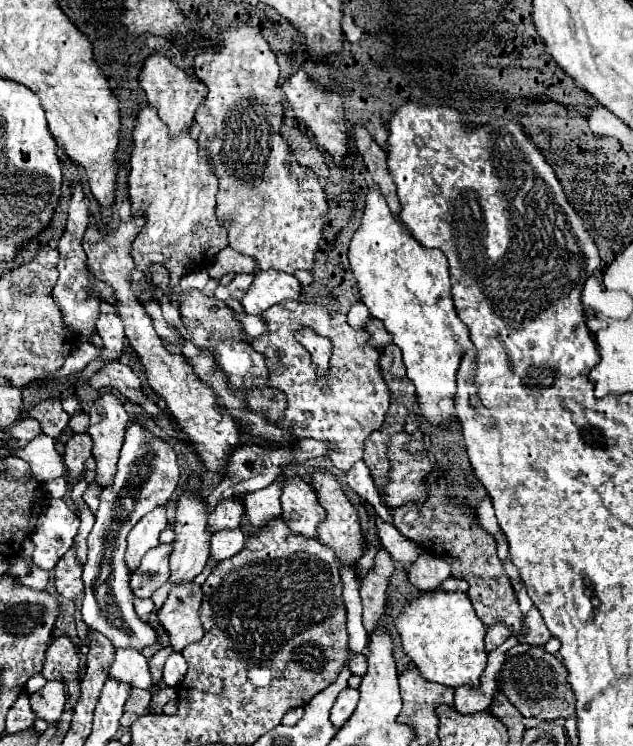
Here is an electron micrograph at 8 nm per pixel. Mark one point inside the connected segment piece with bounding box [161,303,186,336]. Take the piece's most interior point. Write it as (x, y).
(170, 312)

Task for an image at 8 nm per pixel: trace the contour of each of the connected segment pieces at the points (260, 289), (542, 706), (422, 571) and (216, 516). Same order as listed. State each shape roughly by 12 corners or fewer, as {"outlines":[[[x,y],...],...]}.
{"outlines":[[[256,270],[242,298],[246,314],[298,300],[300,282],[280,270]],[[542,646],[506,662],[502,690],[526,718],[576,714],[568,670]],[[422,554],[408,566],[408,580],[420,592],[440,588],[452,576],[450,564]],[[236,496],[220,500],[208,514],[210,530],[236,528],[242,502]]]}

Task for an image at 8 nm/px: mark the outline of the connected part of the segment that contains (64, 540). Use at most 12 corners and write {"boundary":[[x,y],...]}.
{"boundary":[[48,500],[32,532],[44,570],[70,550],[78,514]]}

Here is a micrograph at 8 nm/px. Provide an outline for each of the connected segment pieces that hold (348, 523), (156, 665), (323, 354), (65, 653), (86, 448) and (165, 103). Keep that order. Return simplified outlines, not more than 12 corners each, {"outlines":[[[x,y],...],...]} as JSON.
{"outlines":[[[330,470],[312,474],[326,518],[318,540],[356,568],[358,514]],[[171,646],[157,651],[149,662],[152,681],[163,679],[164,664],[172,654]],[[312,328],[294,336],[310,352],[318,378],[328,376],[332,342]],[[52,636],[42,676],[66,680],[74,708],[79,695],[78,650]],[[72,434],[64,462],[68,486],[86,470],[92,456],[90,434]],[[150,54],[138,82],[170,134],[192,126],[206,86]]]}

